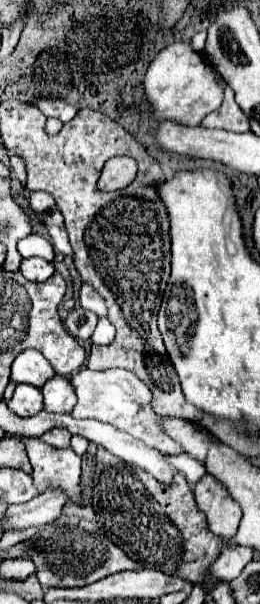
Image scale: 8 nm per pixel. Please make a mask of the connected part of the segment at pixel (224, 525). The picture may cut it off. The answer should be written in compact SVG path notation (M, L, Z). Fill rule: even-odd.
M205 475L195 487L195 501L201 513L207 517L207 527L213 535L233 537L241 521L241 507L229 499L225 487L211 475Z

